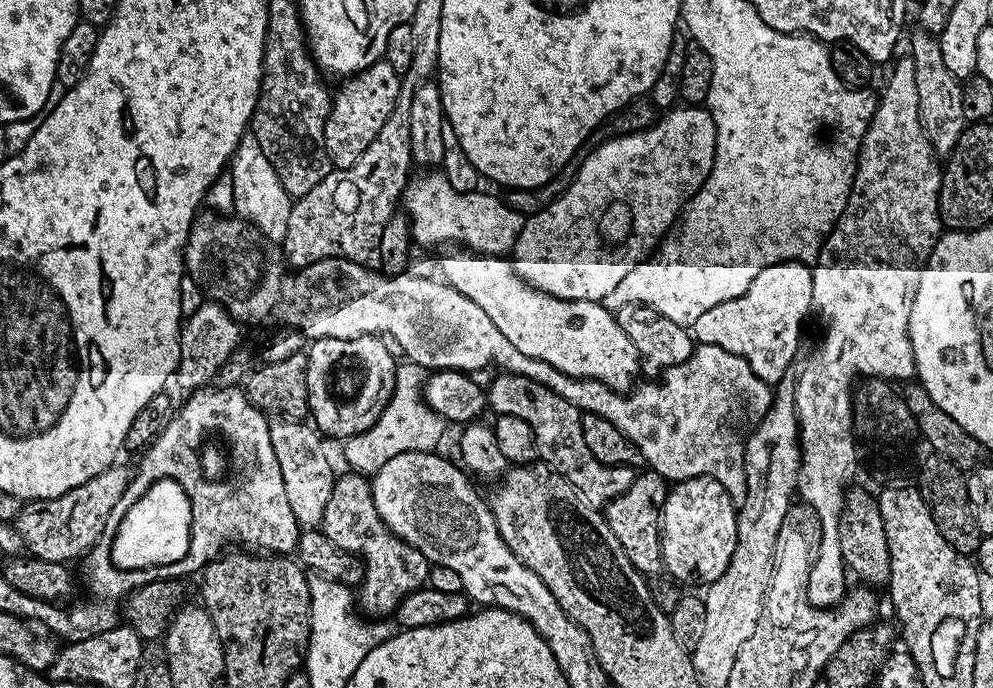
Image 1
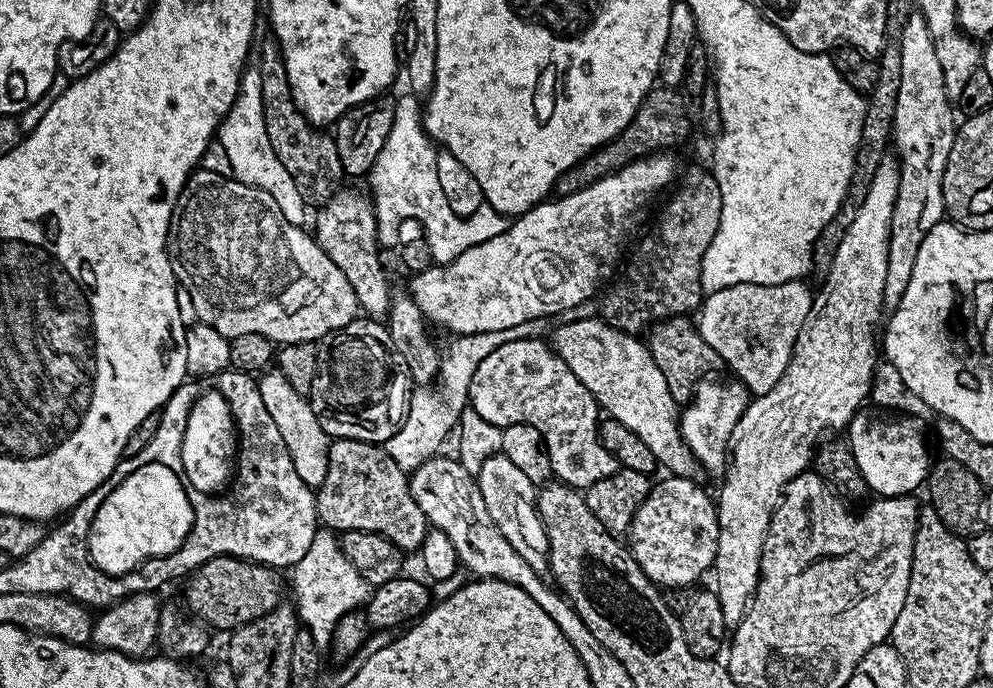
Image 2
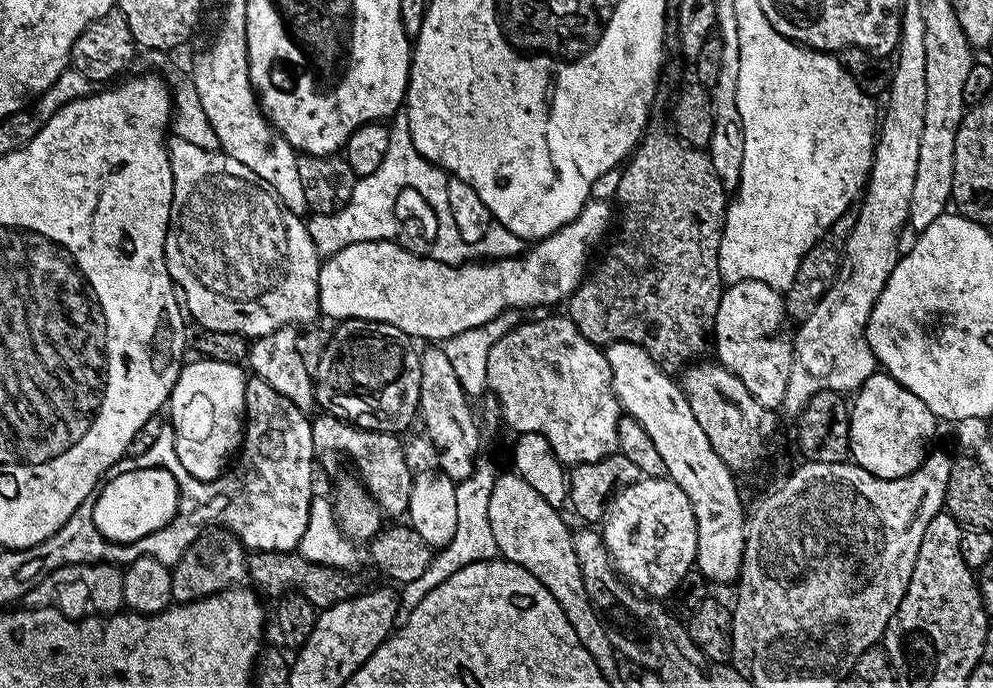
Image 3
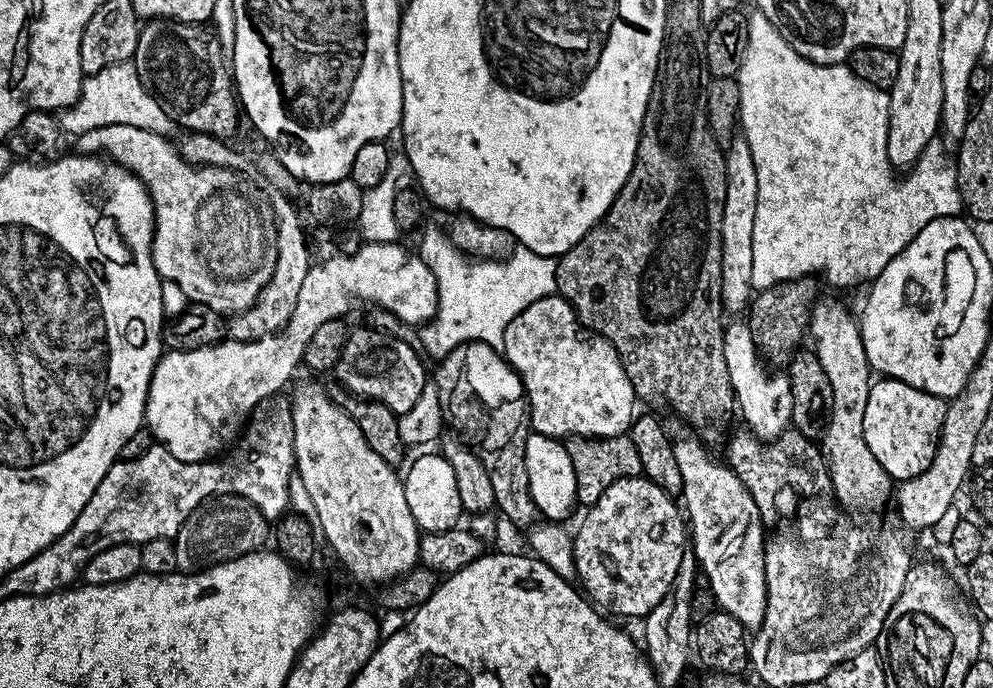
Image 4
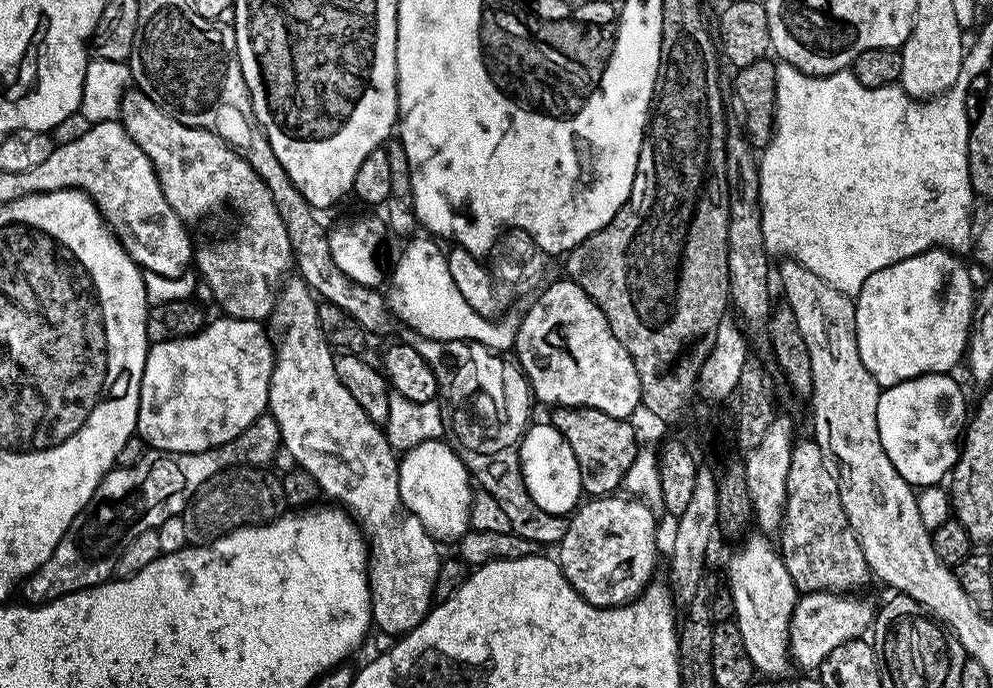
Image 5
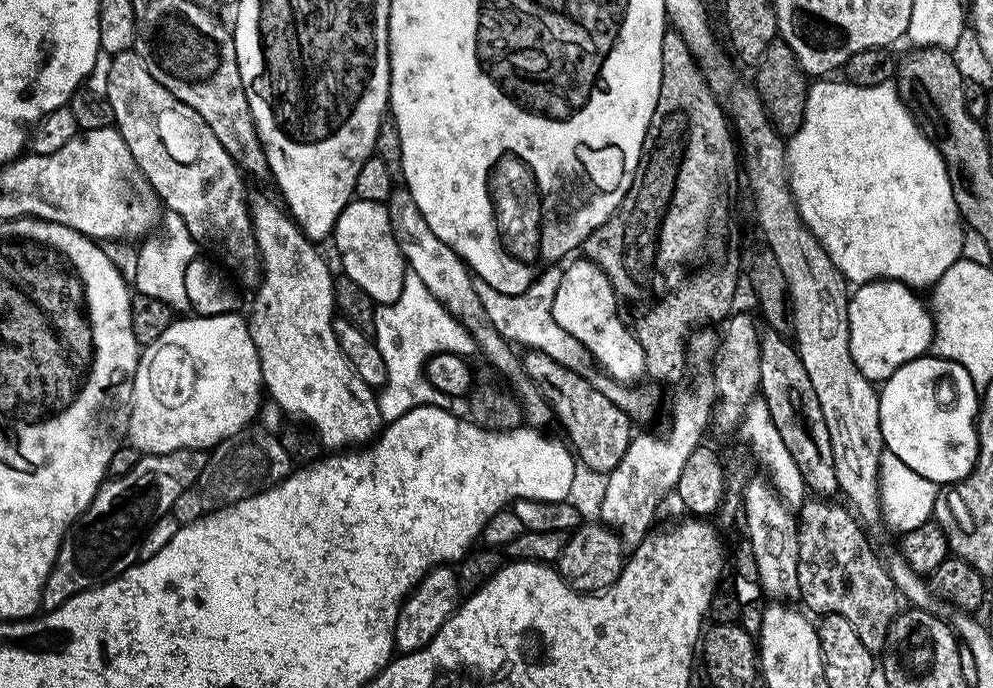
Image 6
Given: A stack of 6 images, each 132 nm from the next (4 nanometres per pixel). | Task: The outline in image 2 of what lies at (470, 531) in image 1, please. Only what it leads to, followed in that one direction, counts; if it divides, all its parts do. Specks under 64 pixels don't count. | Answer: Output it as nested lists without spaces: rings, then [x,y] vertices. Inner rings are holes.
[[[444,454],[434,455],[410,472],[408,486],[412,491],[414,502],[422,510],[429,525],[435,531],[444,534],[454,546],[457,561],[469,573],[472,571],[471,575],[476,578],[483,578],[487,572],[494,572],[494,546],[506,546],[506,538],[502,538],[498,526],[494,526],[494,518],[490,518],[490,510],[486,510],[486,502],[482,502],[482,490],[476,485],[475,477],[463,469],[460,461],[456,458],[447,460]]]

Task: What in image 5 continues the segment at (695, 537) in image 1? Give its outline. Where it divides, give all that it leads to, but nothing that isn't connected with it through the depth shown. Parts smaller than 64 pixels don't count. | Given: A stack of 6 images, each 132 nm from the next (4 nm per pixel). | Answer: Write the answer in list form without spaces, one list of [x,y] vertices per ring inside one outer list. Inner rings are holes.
[[[627,494],[598,496],[587,502],[571,513],[566,534],[560,539],[560,569],[577,594],[594,606],[629,604],[655,577],[657,513]]]

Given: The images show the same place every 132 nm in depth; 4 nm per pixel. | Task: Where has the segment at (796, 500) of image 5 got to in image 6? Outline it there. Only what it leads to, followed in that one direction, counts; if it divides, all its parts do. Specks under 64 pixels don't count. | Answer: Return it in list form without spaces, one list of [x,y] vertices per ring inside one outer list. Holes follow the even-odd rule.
[[[808,498],[798,509],[799,599],[804,600],[803,607],[809,613],[833,612],[846,618],[846,622],[858,630],[862,646],[873,654],[880,654],[888,641],[892,620],[901,611],[902,600],[885,561],[876,557],[875,550],[864,537],[861,521],[843,503],[832,503],[836,502],[828,498]]]

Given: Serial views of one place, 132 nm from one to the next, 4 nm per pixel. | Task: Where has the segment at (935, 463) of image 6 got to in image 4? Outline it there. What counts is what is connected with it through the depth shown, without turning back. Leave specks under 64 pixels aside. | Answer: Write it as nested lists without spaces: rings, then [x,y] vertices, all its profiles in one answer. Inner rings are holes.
[[[880,378],[869,387],[866,398],[866,414],[862,414],[862,434],[866,438],[866,446],[870,446],[870,454],[878,460],[878,466],[886,470],[893,481],[903,482],[922,474],[930,462],[934,462],[936,447],[940,445],[942,422],[946,418],[947,403],[940,396],[923,392],[921,388],[910,386],[901,380]]]

